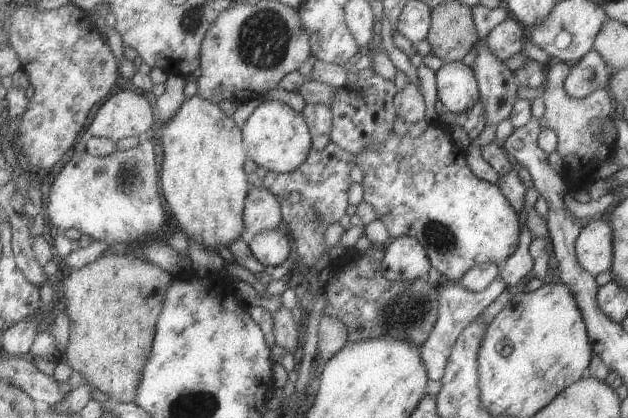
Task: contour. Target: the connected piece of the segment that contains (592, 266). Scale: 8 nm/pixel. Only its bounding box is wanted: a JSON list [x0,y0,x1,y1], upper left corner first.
[575,221,612,277]

